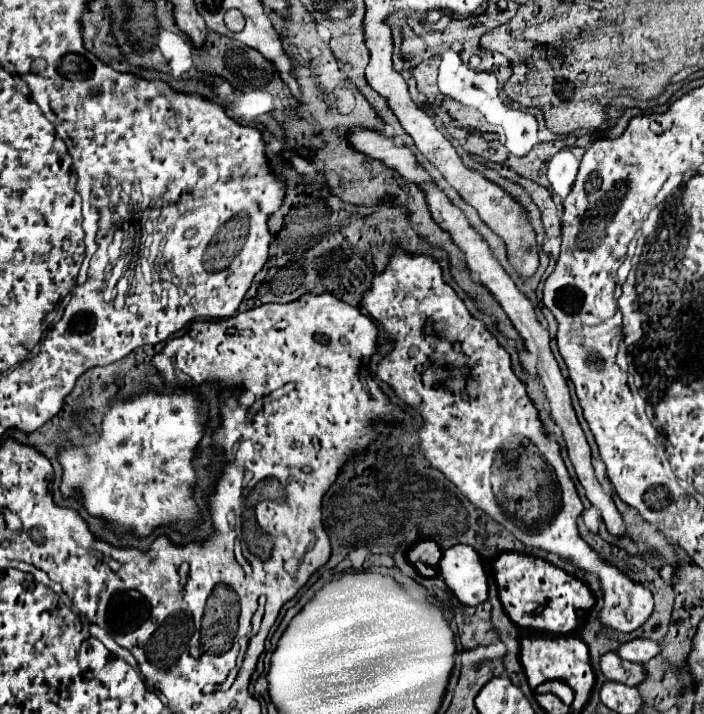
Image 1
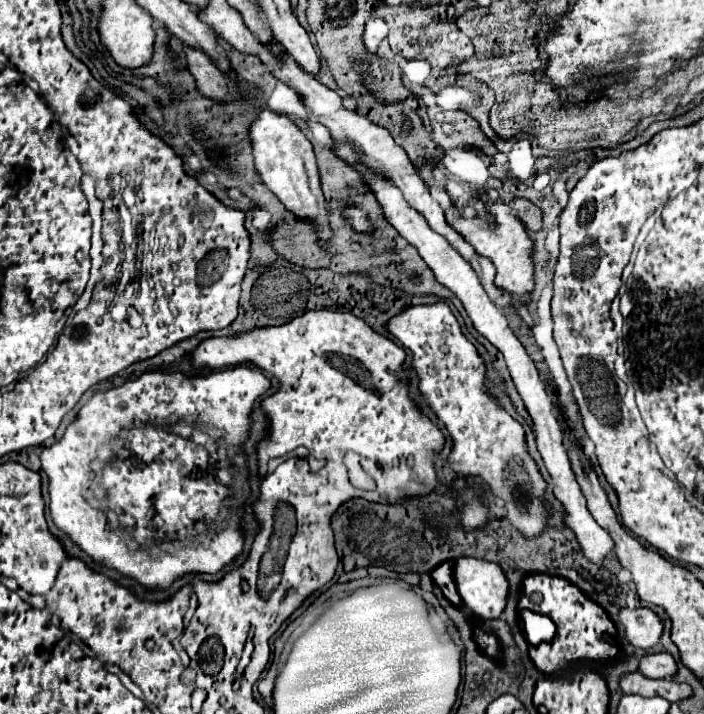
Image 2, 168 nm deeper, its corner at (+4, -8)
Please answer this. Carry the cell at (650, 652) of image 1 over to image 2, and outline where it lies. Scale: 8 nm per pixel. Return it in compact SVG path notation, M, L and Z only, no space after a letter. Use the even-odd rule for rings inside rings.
M668 652L646 654L640 658L638 670L648 678L668 678L676 674L676 662Z

